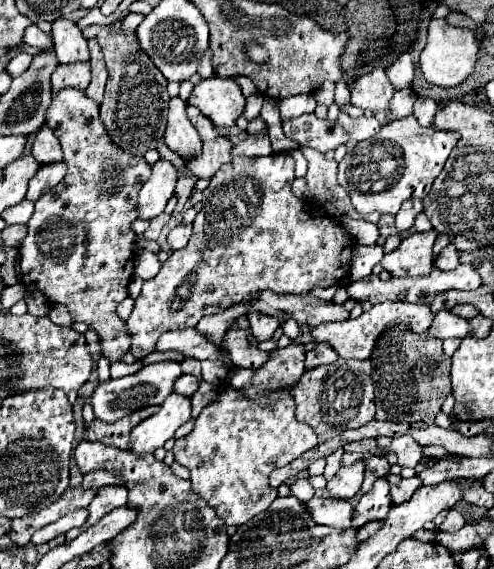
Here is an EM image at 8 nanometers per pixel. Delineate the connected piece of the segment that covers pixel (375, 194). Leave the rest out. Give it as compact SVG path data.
M415 115L395 119L381 127L381 131L367 141L359 141L355 151L349 151L339 161L337 183L349 193L351 205L357 213L369 215L373 211L395 215L403 201L423 199L435 177L441 173L451 149L457 145L459 135L421 127Z

